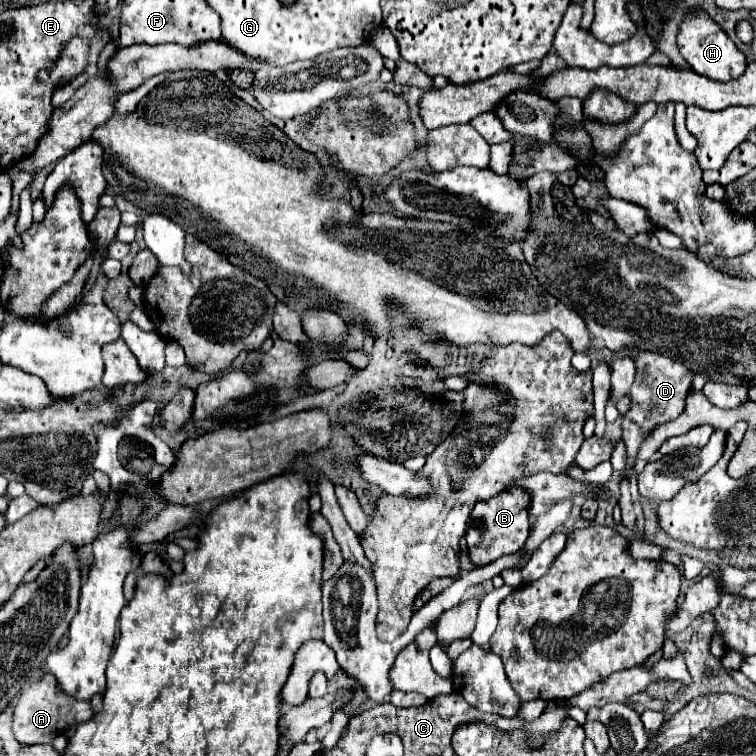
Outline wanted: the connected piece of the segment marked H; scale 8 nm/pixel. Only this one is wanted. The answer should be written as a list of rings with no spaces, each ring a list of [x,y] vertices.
[[[696,12],[690,14],[684,24],[680,24],[678,32],[678,48],[682,56],[690,62],[692,70],[698,72],[700,76],[706,76],[714,82],[730,82],[736,80],[738,76],[744,74],[746,70],[746,56],[736,48],[736,44],[726,36],[726,32],[716,26],[714,20],[706,16],[706,12]]]

